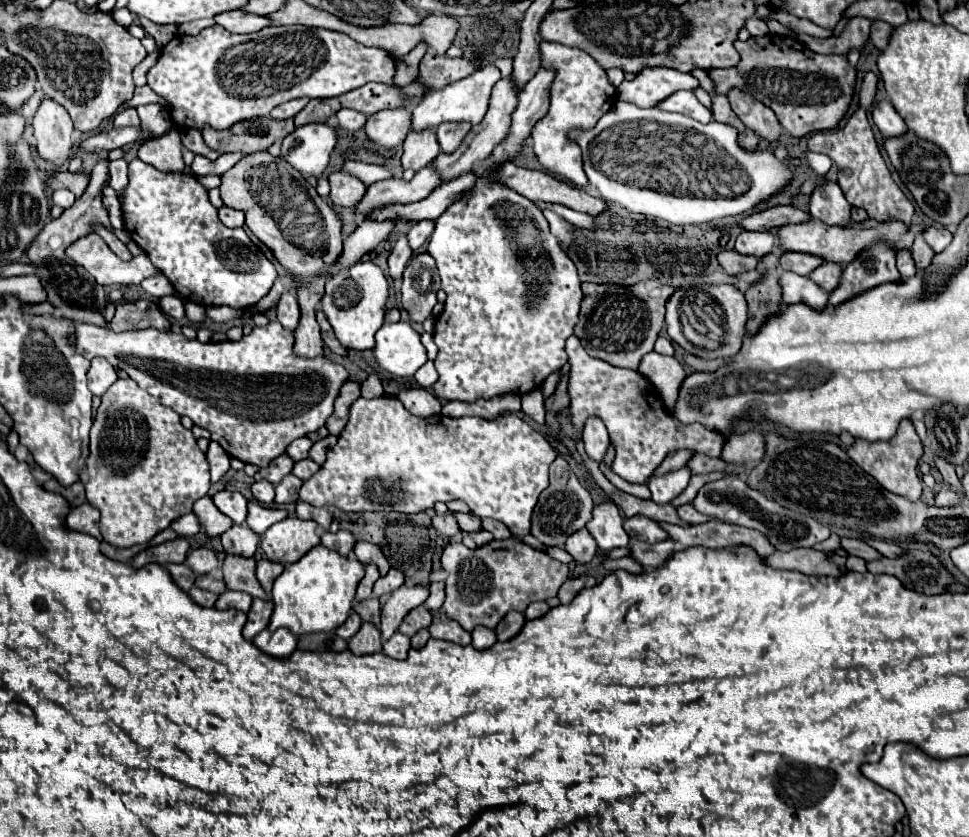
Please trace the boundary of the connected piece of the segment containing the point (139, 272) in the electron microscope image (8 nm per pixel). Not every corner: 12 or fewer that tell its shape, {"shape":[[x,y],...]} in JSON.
{"shape":[[89,233],[65,249],[99,285],[139,285],[158,273],[147,254],[121,261]]}

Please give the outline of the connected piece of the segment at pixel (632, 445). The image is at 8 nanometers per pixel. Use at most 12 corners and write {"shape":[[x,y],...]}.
{"shape":[[569,349],[575,429],[599,417],[613,471],[647,483],[671,453],[719,457],[725,437],[679,425],[637,371]]}

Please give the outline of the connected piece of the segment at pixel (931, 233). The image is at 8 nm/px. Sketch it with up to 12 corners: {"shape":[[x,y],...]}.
{"shape":[[927,227],[923,239],[935,253],[951,243],[949,229]]}

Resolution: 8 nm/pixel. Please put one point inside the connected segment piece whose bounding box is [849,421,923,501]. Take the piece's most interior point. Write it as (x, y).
(894, 463)

